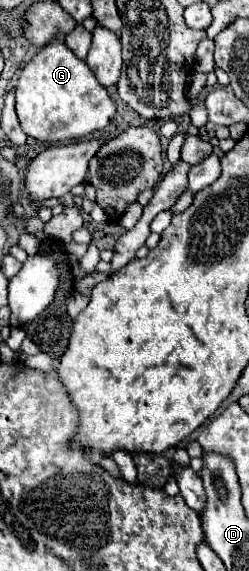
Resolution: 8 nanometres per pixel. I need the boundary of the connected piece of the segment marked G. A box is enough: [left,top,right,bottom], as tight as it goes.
[16,40,116,142]

